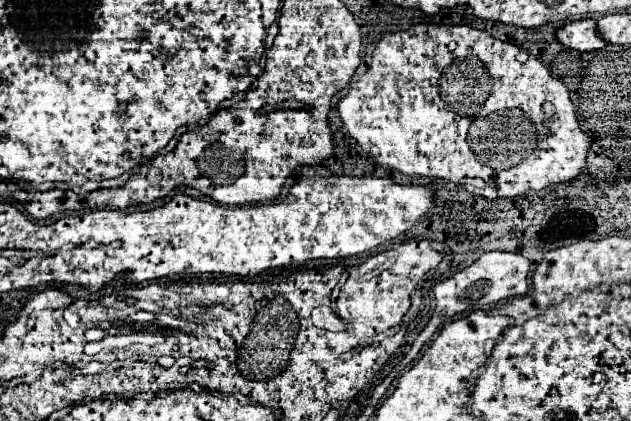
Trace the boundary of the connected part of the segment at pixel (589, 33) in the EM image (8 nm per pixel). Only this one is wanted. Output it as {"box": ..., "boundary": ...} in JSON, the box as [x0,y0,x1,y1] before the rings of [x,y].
{"box":[556,18,606,52],"boundary":[[[592,18],[568,22],[564,28],[560,28],[556,32],[556,38],[564,46],[580,50],[580,52],[600,50],[600,48],[606,46],[606,40],[600,36],[600,32],[596,32],[596,24],[594,24]]]}

